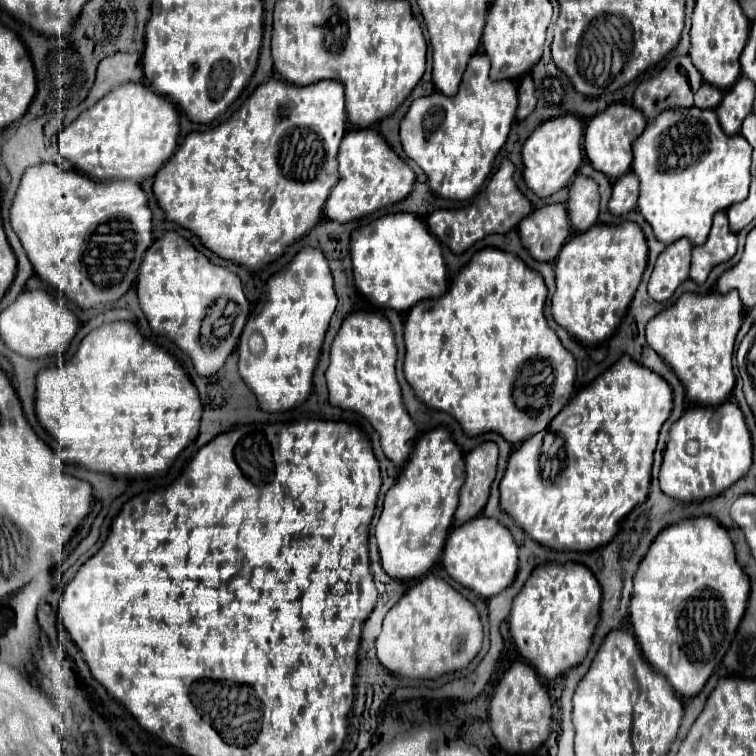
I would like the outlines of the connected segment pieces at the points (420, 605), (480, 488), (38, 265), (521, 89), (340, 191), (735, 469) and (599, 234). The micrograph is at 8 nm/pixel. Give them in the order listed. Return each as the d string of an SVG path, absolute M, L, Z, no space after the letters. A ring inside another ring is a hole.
M426 575L388 611L378 637L378 661L394 675L438 679L442 673L466 669L482 649L482 623L476 607L444 579Z
M482 443L466 455L466 481L460 489L460 505L456 521L466 523L478 517L488 501L490 485L496 477L498 447L494 443Z
M44 163L44 165L36 165L36 167L30 167L26 169L26 173L22 175L22 181L20 181L20 187L16 191L16 197L14 197L14 203L10 207L10 223L12 223L12 229L16 231L18 239L22 241L22 247L28 255L28 259L32 261L34 265L34 271L36 275L50 283L54 289L58 289L68 301L76 303L78 307L98 307L98 305L104 305L104 303L114 303L116 299L120 299L136 281L136 273L138 273L138 267L142 263L142 257L146 253L146 249L152 245L152 211L148 209L148 203L146 203L146 193L142 191L142 187L134 181L92 181L90 177L84 177L76 171L62 171L58 165L52 165L52 163Z
M526 75L518 83L518 111L516 111L516 119L524 121L534 111L534 107L536 107L534 85L532 85L532 77Z
M376 129L348 131L344 135L338 153L338 173L340 179L324 205L324 215L338 223L350 223L372 215L378 209L400 203L410 195L416 181L414 171L390 149L390 145Z
M732 401L716 409L688 409L672 427L660 467L660 489L678 501L704 501L718 497L722 491L740 481L752 465L752 441L740 407ZM688 443L698 443L696 451L688 453Z
M626 221L618 227L594 225L588 233L572 237L556 259L556 293L552 295L552 317L574 339L598 345L612 337L640 285L648 261L648 243L642 229Z

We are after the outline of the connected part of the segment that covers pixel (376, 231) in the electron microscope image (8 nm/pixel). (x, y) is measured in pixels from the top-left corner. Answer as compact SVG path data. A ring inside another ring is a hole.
M396 213L396 215L384 215L378 221L366 225L364 229L358 229L352 233L352 271L354 271L354 287L370 301L372 307L378 311L398 311L406 313L416 303L424 299L438 299L448 291L448 277L446 277L446 265L442 259L442 247L432 237L424 225L424 221L412 213Z

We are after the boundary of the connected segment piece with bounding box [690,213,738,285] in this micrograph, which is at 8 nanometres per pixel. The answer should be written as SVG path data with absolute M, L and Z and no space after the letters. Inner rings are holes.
M716 213L708 241L692 249L690 279L702 285L712 267L732 259L736 255L736 249L738 249L738 239L734 233L730 233L726 213Z

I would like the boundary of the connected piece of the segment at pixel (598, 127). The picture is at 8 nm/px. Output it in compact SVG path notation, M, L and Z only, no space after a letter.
M614 103L606 111L598 113L588 123L586 133L584 133L584 151L586 151L590 165L596 171L610 177L612 181L616 177L622 177L624 173L628 173L630 165L632 165L632 145L634 145L636 137L642 135L644 127L646 127L646 117L638 109L634 109L632 105Z

